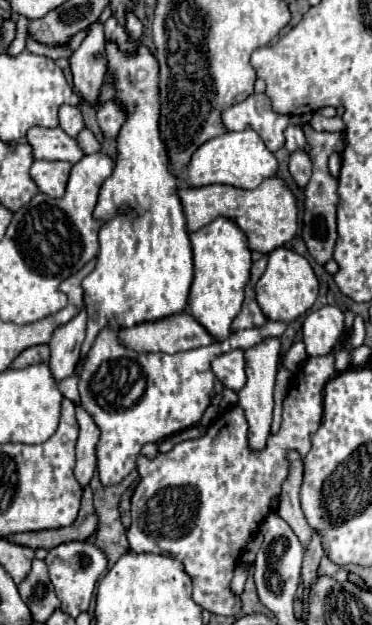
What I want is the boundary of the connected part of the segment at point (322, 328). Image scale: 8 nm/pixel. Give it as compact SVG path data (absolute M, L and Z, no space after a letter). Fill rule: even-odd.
M325 305L319 311L311 311L305 321L303 321L303 343L307 347L309 355L325 355L333 349L333 345L337 343L341 331L343 331L343 311L335 305Z

